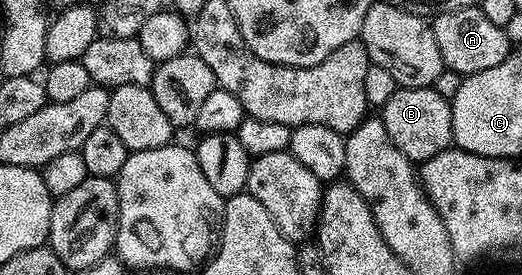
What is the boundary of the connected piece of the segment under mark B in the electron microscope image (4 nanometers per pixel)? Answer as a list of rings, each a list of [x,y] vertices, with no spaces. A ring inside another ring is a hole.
[[[429,86],[425,88],[396,88],[393,96],[381,107],[381,117],[389,140],[405,152],[410,162],[422,164],[448,149],[453,142],[451,104]]]

